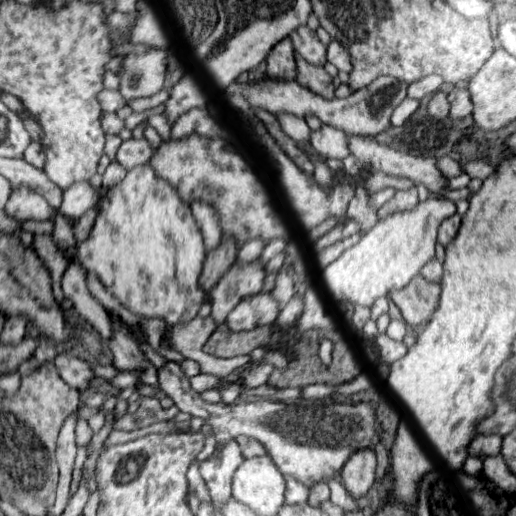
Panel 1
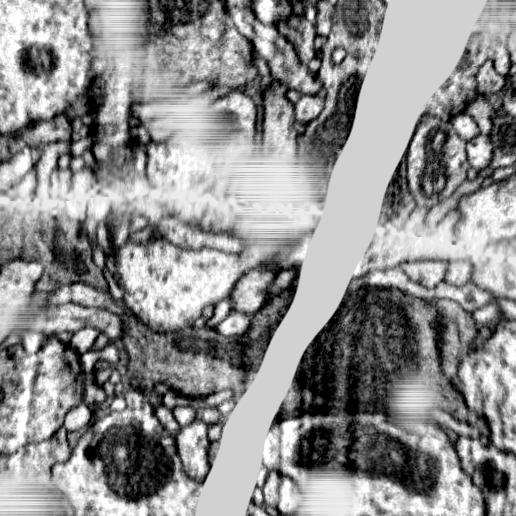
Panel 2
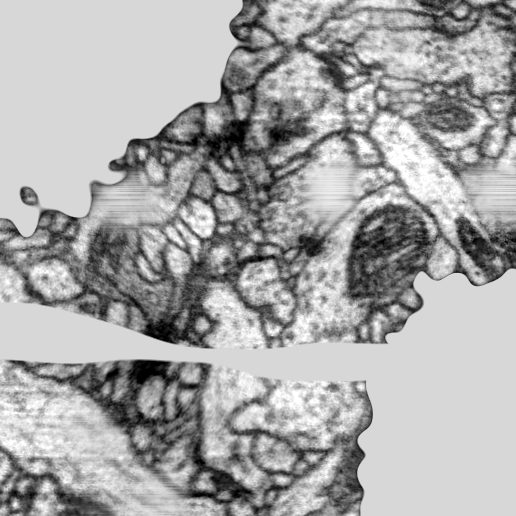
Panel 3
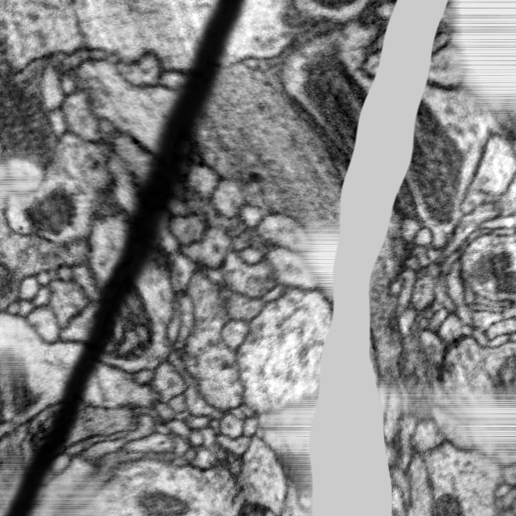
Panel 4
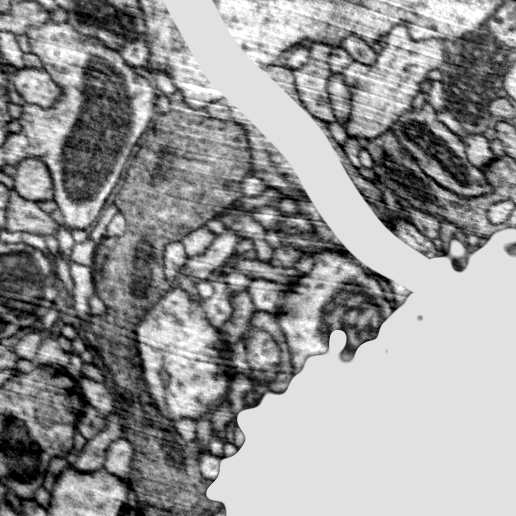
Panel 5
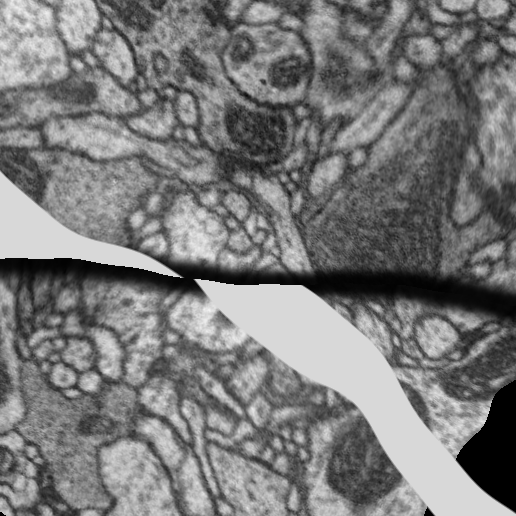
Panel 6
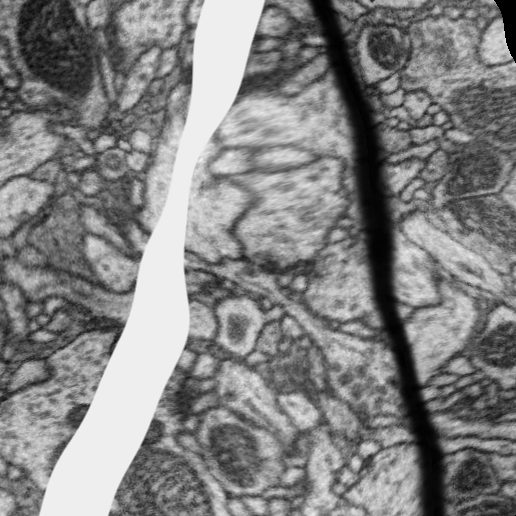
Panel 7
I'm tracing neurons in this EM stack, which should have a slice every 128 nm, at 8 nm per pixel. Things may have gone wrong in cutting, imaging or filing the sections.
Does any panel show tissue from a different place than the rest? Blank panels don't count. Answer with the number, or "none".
none

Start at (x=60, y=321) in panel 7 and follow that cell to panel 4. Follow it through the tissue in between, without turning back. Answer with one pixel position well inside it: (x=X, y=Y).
(x=473, y=199)

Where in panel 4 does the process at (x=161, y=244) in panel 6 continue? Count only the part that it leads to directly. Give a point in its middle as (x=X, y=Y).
(x=169, y=384)

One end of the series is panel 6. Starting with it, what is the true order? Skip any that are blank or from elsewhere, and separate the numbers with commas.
6, 2, 5, 4, 1, 3, 7

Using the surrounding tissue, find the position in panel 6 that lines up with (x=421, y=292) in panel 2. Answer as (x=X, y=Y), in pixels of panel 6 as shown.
(x=359, y=175)

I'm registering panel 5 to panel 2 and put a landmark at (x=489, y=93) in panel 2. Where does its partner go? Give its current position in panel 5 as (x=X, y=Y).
(x=505, y=142)

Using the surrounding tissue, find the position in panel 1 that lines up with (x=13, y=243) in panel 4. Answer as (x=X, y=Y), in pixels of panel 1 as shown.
(x=372, y=69)

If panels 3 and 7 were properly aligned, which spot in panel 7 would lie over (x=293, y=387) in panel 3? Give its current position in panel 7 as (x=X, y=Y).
(x=335, y=138)

